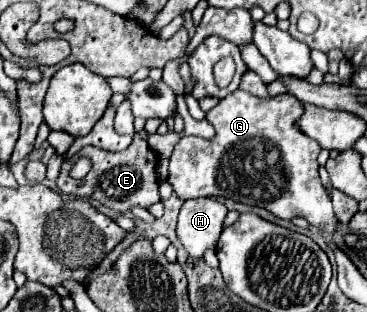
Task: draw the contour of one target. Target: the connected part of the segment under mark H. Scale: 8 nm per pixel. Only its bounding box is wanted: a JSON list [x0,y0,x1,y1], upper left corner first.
[176,198,228,258]

